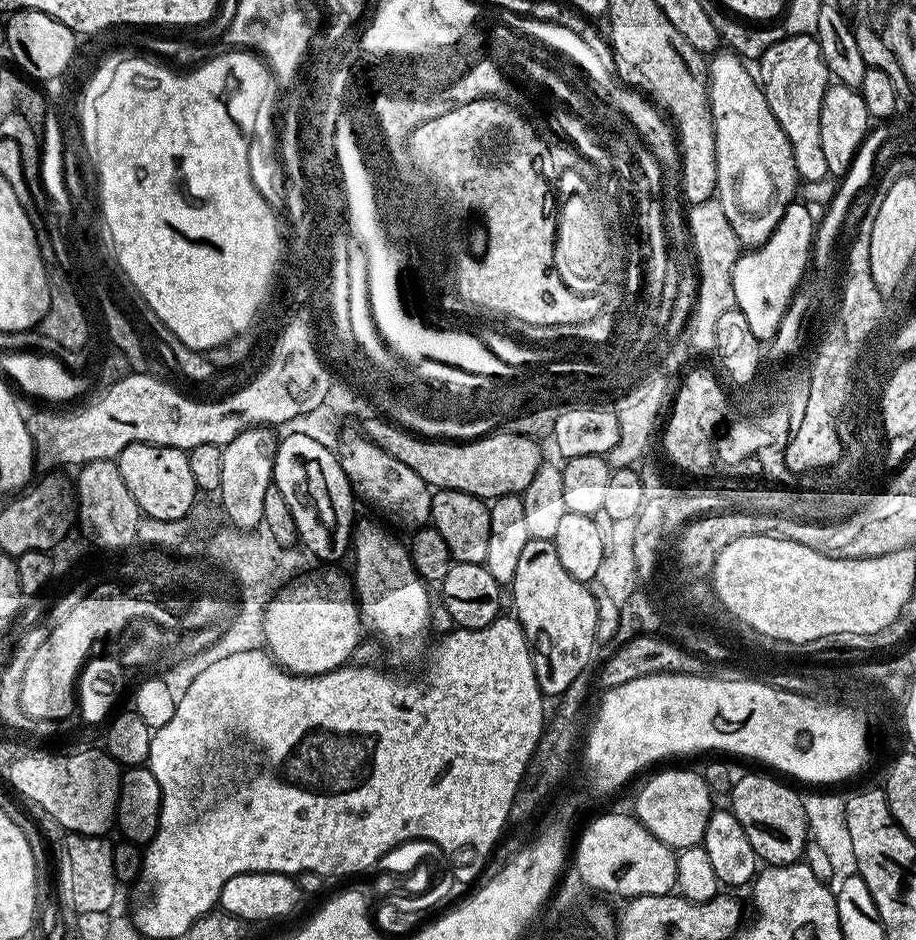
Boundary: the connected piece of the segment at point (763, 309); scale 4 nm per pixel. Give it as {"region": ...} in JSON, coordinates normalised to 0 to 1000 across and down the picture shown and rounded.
{"region":[[[867,215],[856,227],[841,253],[828,264],[813,267],[801,283],[801,323],[819,346],[819,355],[831,364],[843,362],[858,334],[864,317],[884,285],[889,237],[877,215]]]}

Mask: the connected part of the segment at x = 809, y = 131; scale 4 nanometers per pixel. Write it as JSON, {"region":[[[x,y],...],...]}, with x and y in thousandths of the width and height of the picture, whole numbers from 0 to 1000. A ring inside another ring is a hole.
{"region":[[[890,37],[860,38],[845,45],[845,49],[830,59],[828,71],[834,103],[845,126],[849,126],[849,134],[854,134],[854,143],[858,143],[862,151],[874,193],[892,194],[904,189],[902,163],[897,160],[897,104],[902,104],[902,96],[906,93],[906,78]]]}

